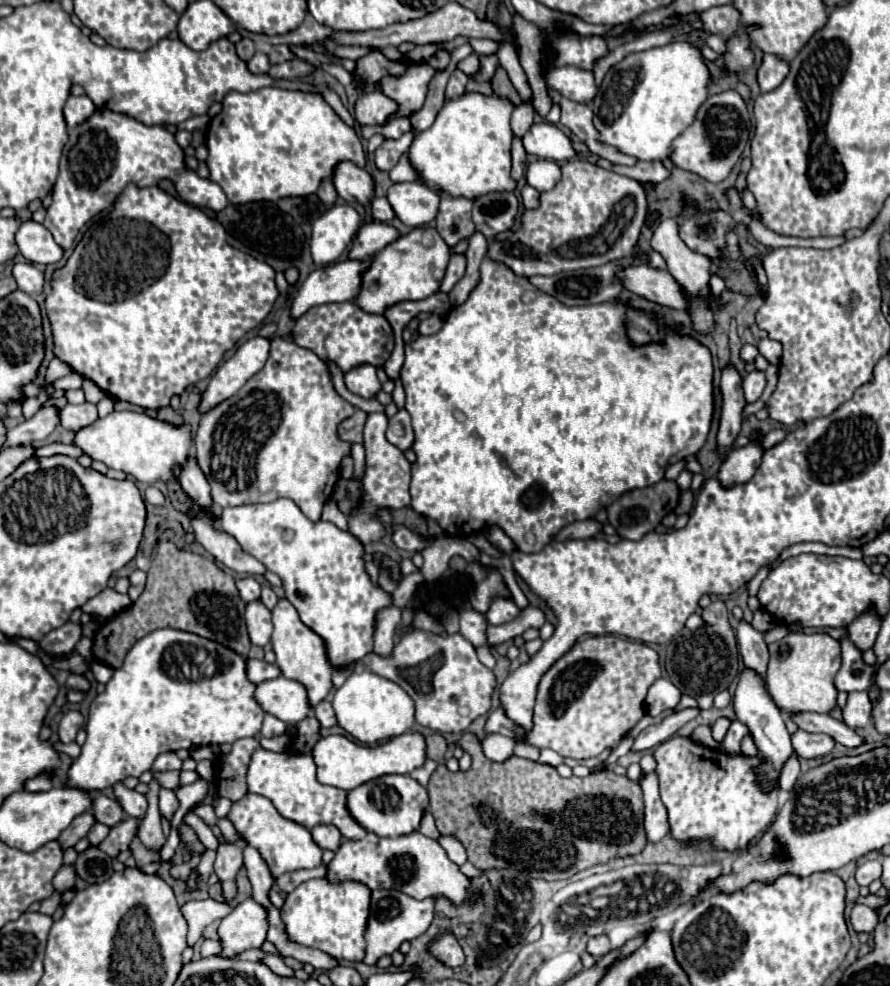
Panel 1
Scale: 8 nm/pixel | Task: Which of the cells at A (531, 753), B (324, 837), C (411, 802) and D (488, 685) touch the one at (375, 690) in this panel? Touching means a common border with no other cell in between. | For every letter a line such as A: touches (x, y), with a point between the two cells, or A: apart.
A: apart
B: apart
C: apart
D: touches (394, 683)

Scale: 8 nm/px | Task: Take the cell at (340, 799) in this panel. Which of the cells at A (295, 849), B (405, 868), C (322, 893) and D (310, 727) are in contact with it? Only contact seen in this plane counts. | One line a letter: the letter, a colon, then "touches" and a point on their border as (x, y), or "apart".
A: touches (279, 811)
B: touches (356, 839)
C: apart
D: touches (298, 754)

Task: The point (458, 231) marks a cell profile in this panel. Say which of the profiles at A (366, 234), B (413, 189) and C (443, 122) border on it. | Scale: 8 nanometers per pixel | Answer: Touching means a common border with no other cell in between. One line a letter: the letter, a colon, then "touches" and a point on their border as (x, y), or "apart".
A: apart
B: touches (437, 210)
C: touches (460, 196)

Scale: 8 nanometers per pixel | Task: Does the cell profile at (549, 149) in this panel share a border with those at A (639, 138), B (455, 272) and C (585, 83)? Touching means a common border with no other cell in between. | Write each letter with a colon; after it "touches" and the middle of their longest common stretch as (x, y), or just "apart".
A: apart
B: apart
C: apart

